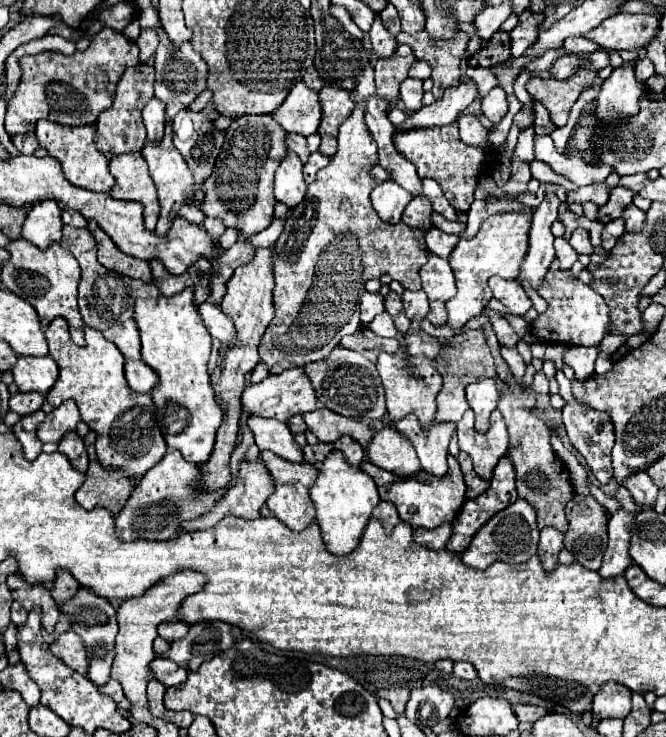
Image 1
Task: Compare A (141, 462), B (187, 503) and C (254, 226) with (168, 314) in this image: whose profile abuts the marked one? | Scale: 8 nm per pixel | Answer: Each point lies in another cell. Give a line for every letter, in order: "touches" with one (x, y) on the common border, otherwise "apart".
A: touches (157, 421)
B: touches (183, 457)
C: apart

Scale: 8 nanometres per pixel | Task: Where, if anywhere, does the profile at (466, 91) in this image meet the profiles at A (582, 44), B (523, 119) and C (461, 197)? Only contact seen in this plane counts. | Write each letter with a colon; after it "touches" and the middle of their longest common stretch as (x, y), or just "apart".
A: apart
B: apart
C: touches (426, 126)

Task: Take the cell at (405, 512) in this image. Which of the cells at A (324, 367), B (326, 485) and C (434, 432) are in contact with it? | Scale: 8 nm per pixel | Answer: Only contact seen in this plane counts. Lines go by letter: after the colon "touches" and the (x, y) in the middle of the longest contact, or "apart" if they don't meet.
A: apart
B: touches (373, 480)
C: touches (437, 475)

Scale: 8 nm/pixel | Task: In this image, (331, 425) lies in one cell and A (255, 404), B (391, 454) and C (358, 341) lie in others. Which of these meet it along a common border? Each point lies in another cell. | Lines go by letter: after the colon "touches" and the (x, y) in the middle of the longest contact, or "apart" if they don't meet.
A: touches (310, 411)
B: touches (369, 443)
C: apart

